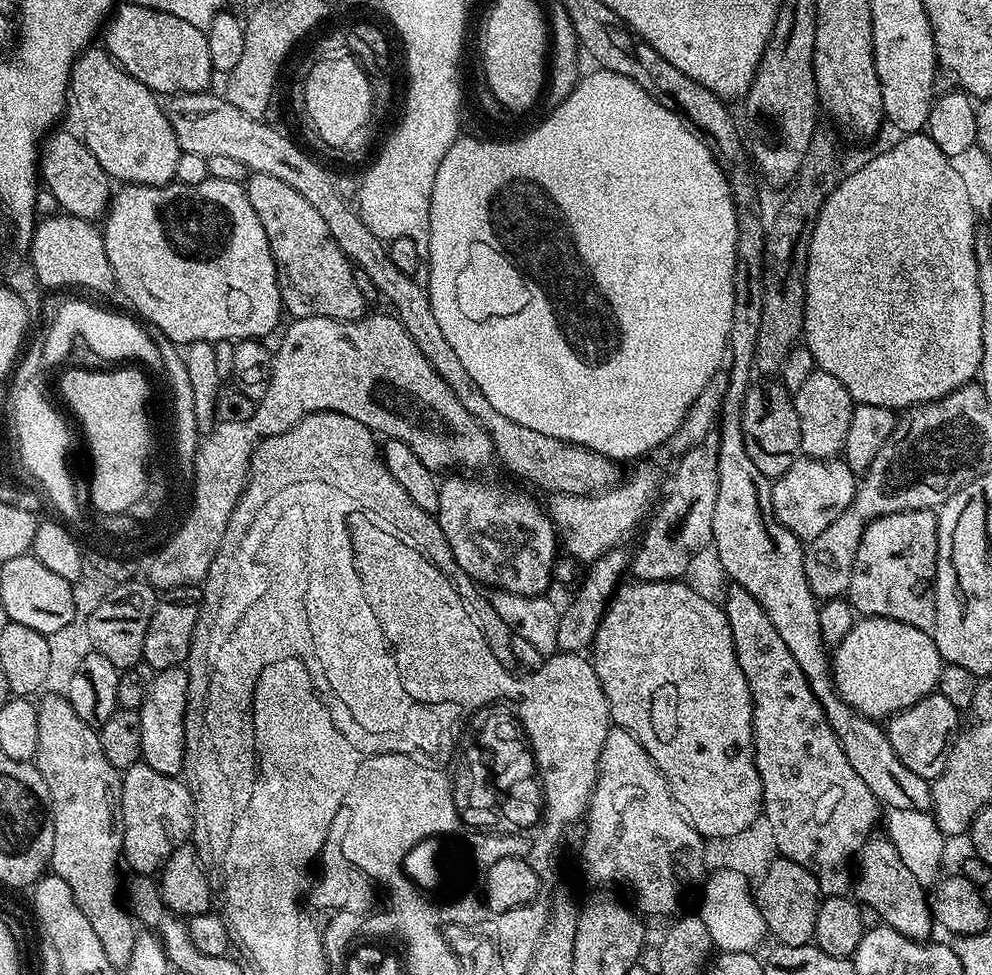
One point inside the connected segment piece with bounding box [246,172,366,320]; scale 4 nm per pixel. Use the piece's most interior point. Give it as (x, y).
(315, 277)

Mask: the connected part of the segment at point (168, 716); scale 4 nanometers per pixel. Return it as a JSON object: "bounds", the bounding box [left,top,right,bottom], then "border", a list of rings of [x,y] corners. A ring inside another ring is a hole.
{"bounds":[140,666,187,777],"border":[[[184,666],[178,668],[159,669],[150,686],[150,694],[146,694],[146,702],[140,707],[142,722],[142,760],[143,763],[154,766],[158,774],[179,777],[184,771],[184,719],[187,704],[187,670]]]}

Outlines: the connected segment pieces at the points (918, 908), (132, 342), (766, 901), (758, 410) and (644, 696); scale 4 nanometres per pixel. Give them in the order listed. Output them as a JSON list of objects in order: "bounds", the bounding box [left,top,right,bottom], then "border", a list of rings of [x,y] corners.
[{"bounds":[854,836,934,941],"border":[[[872,836],[868,838],[858,855],[858,864],[859,862],[860,868],[856,870],[854,880],[855,897],[861,903],[873,906],[874,910],[878,911],[881,921],[885,925],[892,927],[892,929],[900,932],[900,934],[906,936],[908,939],[927,941],[931,937],[930,932],[932,926],[934,927],[934,919],[926,888],[903,863],[892,841],[886,836],[881,836],[881,838]]]},{"bounds":[42,300,163,370],"border":[[[68,300],[56,312],[48,333],[42,336],[43,344],[49,351],[57,352],[55,361],[60,362],[72,352],[72,343],[76,336],[81,336],[88,343],[88,348],[96,356],[104,360],[120,360],[116,362],[136,362],[141,360],[157,370],[163,369],[163,360],[159,356],[158,346],[148,337],[148,329],[143,323],[137,322],[131,315],[119,316],[116,312],[107,312],[104,308],[95,308],[84,300]]]},{"bounds":[754,858,822,946],"border":[[[777,858],[760,877],[754,888],[756,905],[760,907],[771,939],[786,946],[802,946],[814,937],[814,922],[822,895],[815,875],[796,862]]]},{"bounds":[740,383,802,478],"border":[[[753,383],[748,389],[740,415],[745,434],[744,449],[750,454],[754,466],[758,466],[758,470],[762,470],[762,474],[770,478],[786,474],[786,470],[790,470],[790,466],[802,456],[796,401],[793,393],[783,383],[775,383]]]},{"bounds":[590,579,764,839],"border":[[[679,579],[628,583],[621,583],[615,596],[608,601],[608,608],[604,611],[604,617],[600,619],[596,638],[590,649],[590,659],[598,674],[598,682],[602,682],[602,690],[606,694],[611,723],[617,728],[624,728],[643,746],[646,754],[650,754],[650,758],[666,778],[672,796],[676,799],[676,805],[688,817],[697,834],[707,839],[726,838],[728,835],[738,834],[762,814],[764,795],[762,778],[756,769],[756,751],[752,745],[752,695],[746,682],[746,674],[742,674],[742,666],[738,666],[728,613],[717,601],[707,600]]]}]

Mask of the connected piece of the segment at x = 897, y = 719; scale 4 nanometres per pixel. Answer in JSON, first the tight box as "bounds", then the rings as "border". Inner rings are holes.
{"bounds":[886,694,961,782],"border":[[[938,694],[924,696],[917,704],[907,708],[905,712],[897,712],[887,721],[886,731],[890,746],[894,746],[894,754],[898,754],[901,762],[914,770],[914,774],[933,782],[946,767],[946,760],[950,757],[951,747],[959,732],[961,715],[961,709],[950,706],[946,698]]]}

